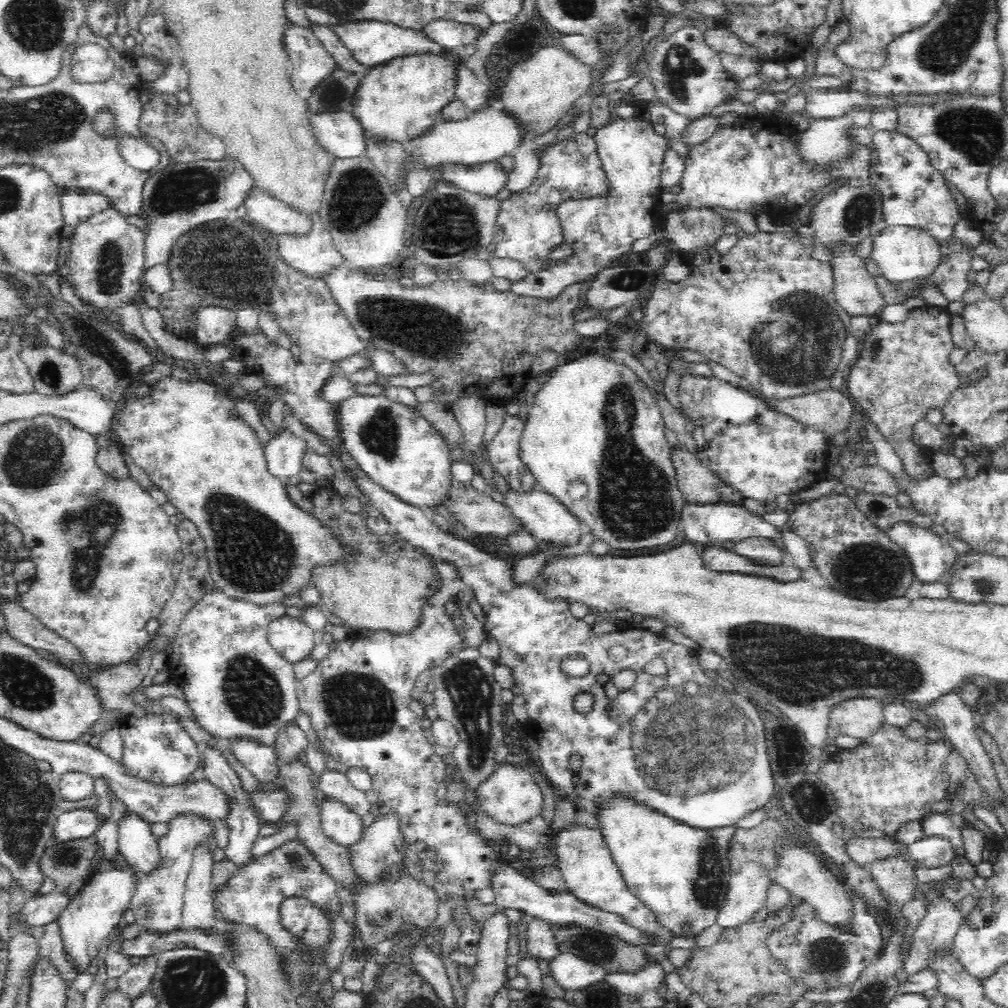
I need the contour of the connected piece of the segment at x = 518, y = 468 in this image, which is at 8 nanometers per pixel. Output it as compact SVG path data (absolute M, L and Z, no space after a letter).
M504 414L502 427L485 451L494 470L504 477L514 489L528 490L536 484L536 479L520 457L519 442L524 432L525 422L518 415Z

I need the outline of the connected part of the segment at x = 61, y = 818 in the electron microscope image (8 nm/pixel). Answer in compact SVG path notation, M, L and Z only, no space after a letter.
M80 809L60 813L51 826L54 844L89 837L97 830L96 814L91 810Z

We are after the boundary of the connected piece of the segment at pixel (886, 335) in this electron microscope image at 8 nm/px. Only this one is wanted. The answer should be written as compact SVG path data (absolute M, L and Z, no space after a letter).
M914 303L908 318L897 324L880 321L867 333L863 348L859 350L860 357L851 368L847 381L848 394L856 402L859 410L867 414L869 421L876 424L878 430L894 448L904 464L906 472L912 479L928 478L931 470L928 466L927 454L932 450L912 444L911 426L915 420L924 417L928 408L938 408L945 396L964 382L978 382L988 377L988 367L974 368L970 372L960 372L950 361L950 352L954 344L950 333L949 313L940 307L926 306Z

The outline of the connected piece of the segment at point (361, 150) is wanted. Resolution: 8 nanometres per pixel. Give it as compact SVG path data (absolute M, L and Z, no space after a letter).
M352 111L318 114L311 119L316 138L338 159L360 158L367 154L364 125Z

